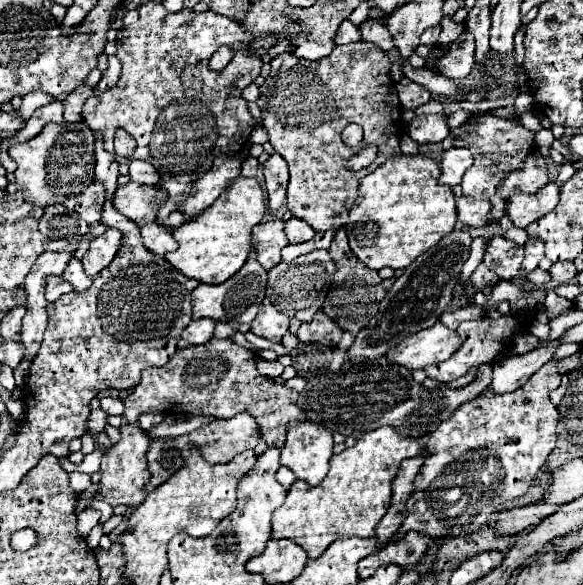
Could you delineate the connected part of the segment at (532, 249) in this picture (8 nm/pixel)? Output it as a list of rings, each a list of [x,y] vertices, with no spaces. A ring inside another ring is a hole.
[[[529,239],[525,245],[525,259],[523,259],[523,269],[525,271],[533,271],[537,269],[539,261],[543,259],[543,251],[545,251],[545,243],[541,239]]]

